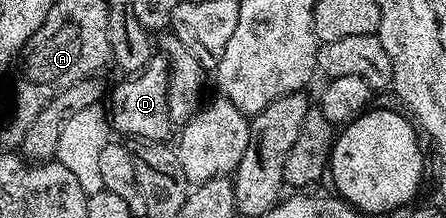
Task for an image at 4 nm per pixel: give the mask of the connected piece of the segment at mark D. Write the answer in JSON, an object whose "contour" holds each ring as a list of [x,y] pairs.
{"contour":[[[161,53],[151,54],[148,65],[143,71],[139,71],[137,75],[123,78],[123,83],[118,83],[114,87],[114,92],[109,92],[108,103],[110,99],[110,107],[108,106],[108,118],[112,124],[113,130],[118,131],[122,135],[131,135],[134,141],[166,141],[171,137],[170,130],[172,124],[170,122],[170,114],[168,113],[168,81],[170,80],[170,63],[165,55]]]}

